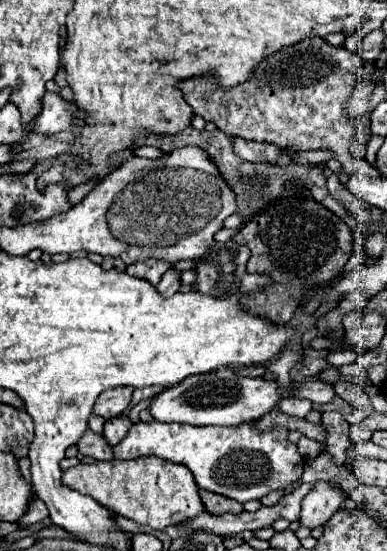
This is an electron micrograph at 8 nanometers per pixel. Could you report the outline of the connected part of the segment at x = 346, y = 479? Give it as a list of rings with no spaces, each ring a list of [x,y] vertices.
[[[322,451],[316,459],[306,461],[304,465],[304,475],[302,475],[304,483],[316,483],[316,481],[340,481],[342,491],[354,499],[358,505],[364,503],[364,495],[358,487],[354,487],[354,483],[358,483],[358,479],[346,471],[344,465],[334,465],[330,455],[326,451]]]

